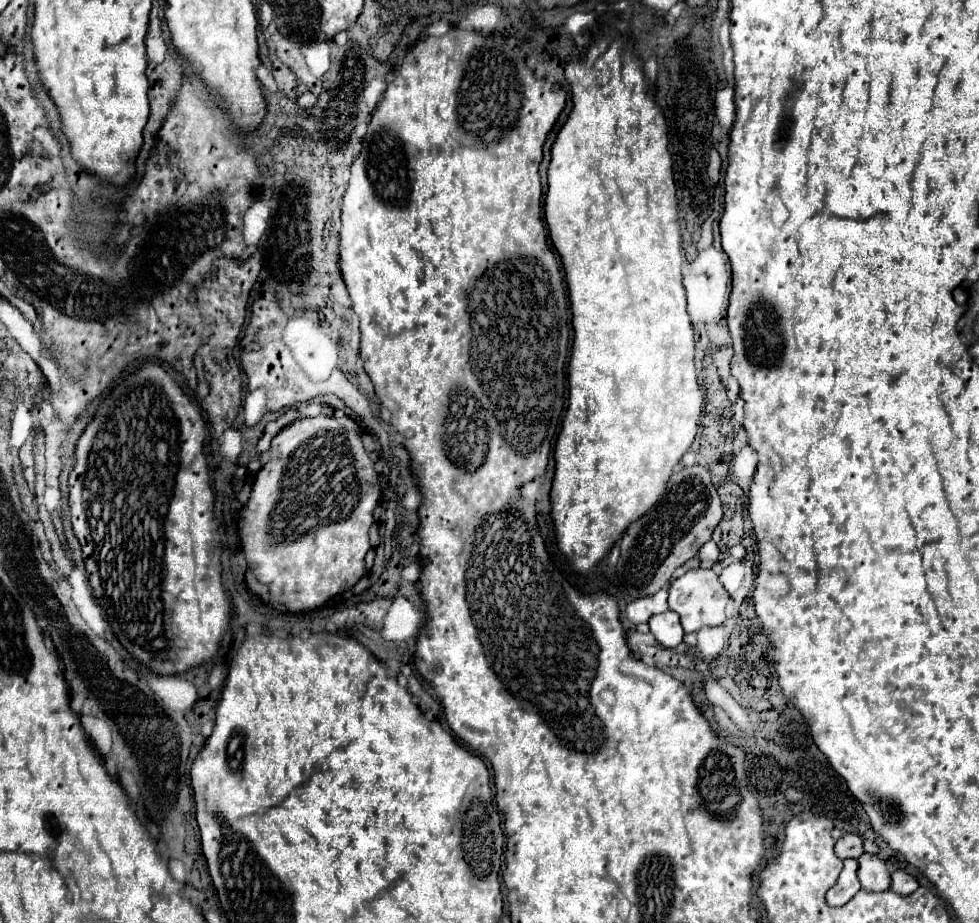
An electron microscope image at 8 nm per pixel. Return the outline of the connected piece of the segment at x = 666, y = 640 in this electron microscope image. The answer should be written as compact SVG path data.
M666 611L666 613L650 617L648 625L650 625L650 631L660 645L676 647L682 643L684 631L680 625L680 617L674 611Z

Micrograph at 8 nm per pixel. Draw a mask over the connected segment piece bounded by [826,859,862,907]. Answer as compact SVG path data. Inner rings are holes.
M844 859L844 869L842 869L836 885L830 887L826 893L826 903L830 907L840 907L840 905L848 903L862 889L856 871L858 871L858 861L856 859Z

